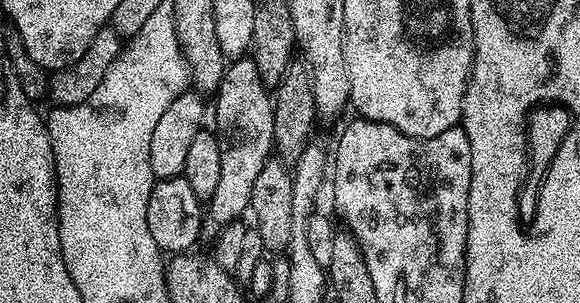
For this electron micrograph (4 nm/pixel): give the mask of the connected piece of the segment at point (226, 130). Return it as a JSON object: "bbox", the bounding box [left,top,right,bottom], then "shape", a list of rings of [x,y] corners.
{"bbox":[206,57,274,229],"shape":[[[236,57],[225,66],[224,76],[220,86],[214,92],[216,98],[216,124],[214,130],[220,141],[220,152],[222,153],[222,174],[218,180],[218,189],[214,189],[214,197],[206,207],[206,219],[213,223],[213,228],[219,229],[227,223],[237,222],[243,211],[249,210],[254,193],[254,180],[258,173],[262,173],[264,162],[274,151],[274,113],[272,105],[274,102],[273,92],[269,84],[262,81],[258,73],[258,65],[251,57]]]}

